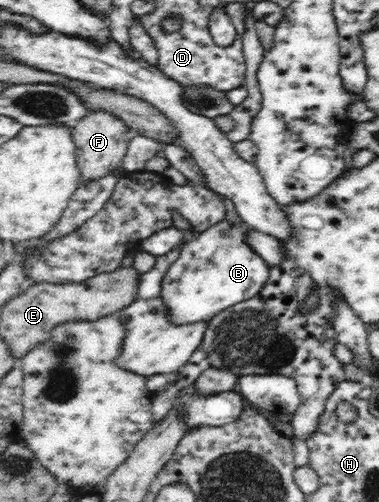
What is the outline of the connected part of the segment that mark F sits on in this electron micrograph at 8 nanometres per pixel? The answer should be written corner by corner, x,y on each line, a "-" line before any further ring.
103,109
92,110
92,113
72,125
71,136
75,141
75,156
81,171
81,183
100,179
121,166
127,150
128,133
130,128
120,118

